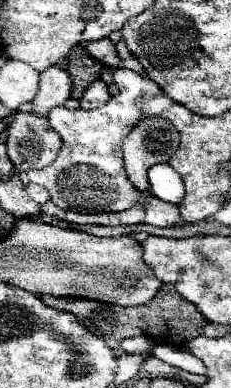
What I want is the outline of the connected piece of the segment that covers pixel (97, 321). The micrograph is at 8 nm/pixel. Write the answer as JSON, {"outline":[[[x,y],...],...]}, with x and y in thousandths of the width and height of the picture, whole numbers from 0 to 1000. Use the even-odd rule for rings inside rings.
{"outline":[[[697,735],[680,760],[628,781],[628,786],[584,786],[584,791],[515,791],[481,781],[437,781],[437,776],[385,776],[385,771],[316,771],[316,765],[221,765],[221,760],[177,760],[177,776],[203,791],[229,791],[247,802],[290,802],[316,807],[403,863],[437,869],[455,889],[481,899],[506,899],[515,884],[550,869],[602,869],[628,863],[645,874],[671,874],[671,884],[749,884],[749,889],[792,889],[801,879],[879,863],[879,838],[896,832],[887,817],[861,807],[853,791],[827,791],[818,776],[801,776],[749,735]]]}

